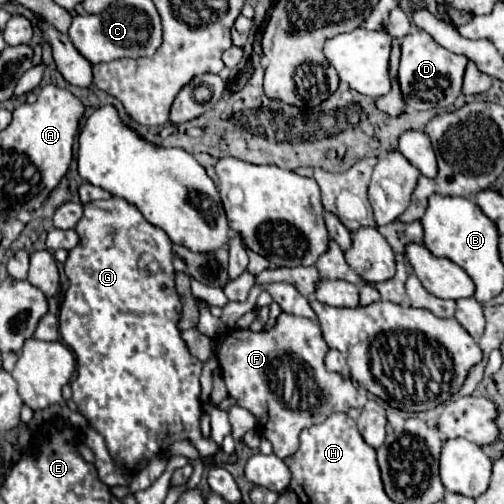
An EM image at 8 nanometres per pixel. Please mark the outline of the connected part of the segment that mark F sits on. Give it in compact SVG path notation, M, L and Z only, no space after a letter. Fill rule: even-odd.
M285 311L269 331L233 329L221 337L217 359L229 397L257 419L259 435L273 445L273 453L281 459L295 455L299 433L305 427L323 423L333 413L347 413L357 407L357 389L351 379L327 371L327 351L329 347L315 321ZM303 397L309 401L309 409L301 405Z

